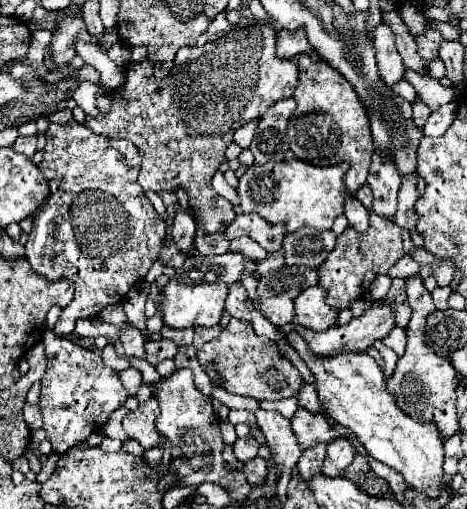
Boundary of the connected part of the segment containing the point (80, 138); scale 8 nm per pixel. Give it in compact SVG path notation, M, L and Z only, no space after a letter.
M70 120L68 124L50 124L46 130L44 160L38 166L50 186L50 198L34 212L34 228L28 234L26 258L32 270L48 280L68 278L74 282L76 292L72 304L68 304L60 320L54 326L54 334L66 336L74 332L76 320L100 314L110 304L120 304L134 284L144 280L152 264L158 260L160 246L166 238L166 224L160 220L152 202L144 196L136 176L140 172L140 152L130 140L114 140L94 134L90 128Z

